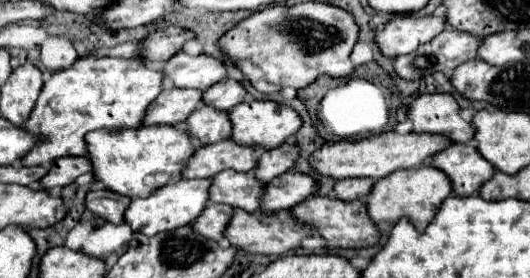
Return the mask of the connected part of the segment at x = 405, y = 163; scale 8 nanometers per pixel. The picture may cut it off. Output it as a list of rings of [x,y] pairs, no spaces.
[[[382,132],[382,134],[372,134],[368,138],[360,138],[354,142],[342,140],[334,144],[322,144],[318,150],[312,152],[310,156],[310,166],[322,174],[330,176],[334,180],[344,180],[344,178],[386,178],[394,170],[410,170],[418,166],[426,166],[438,150],[444,150],[450,144],[448,138],[436,136],[436,134],[396,134],[396,132]]]

